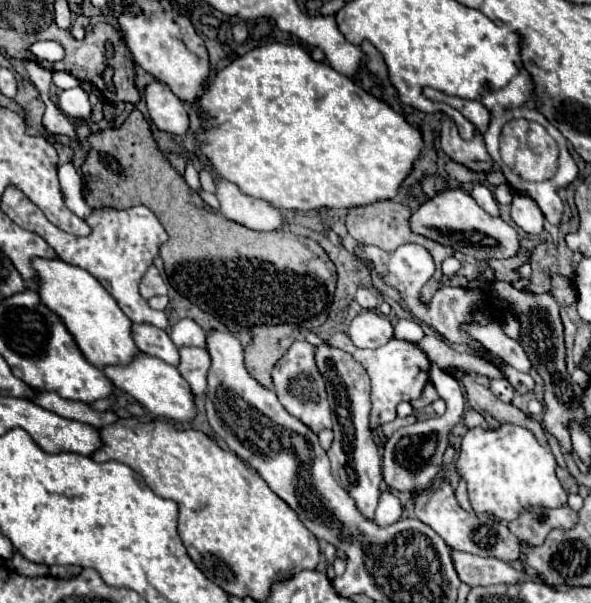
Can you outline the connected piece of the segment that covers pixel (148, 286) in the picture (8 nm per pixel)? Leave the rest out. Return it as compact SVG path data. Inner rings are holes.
M156 266L148 268L148 272L142 276L142 282L140 282L140 294L148 300L152 296L160 296L160 294L166 294L166 286L156 270Z

